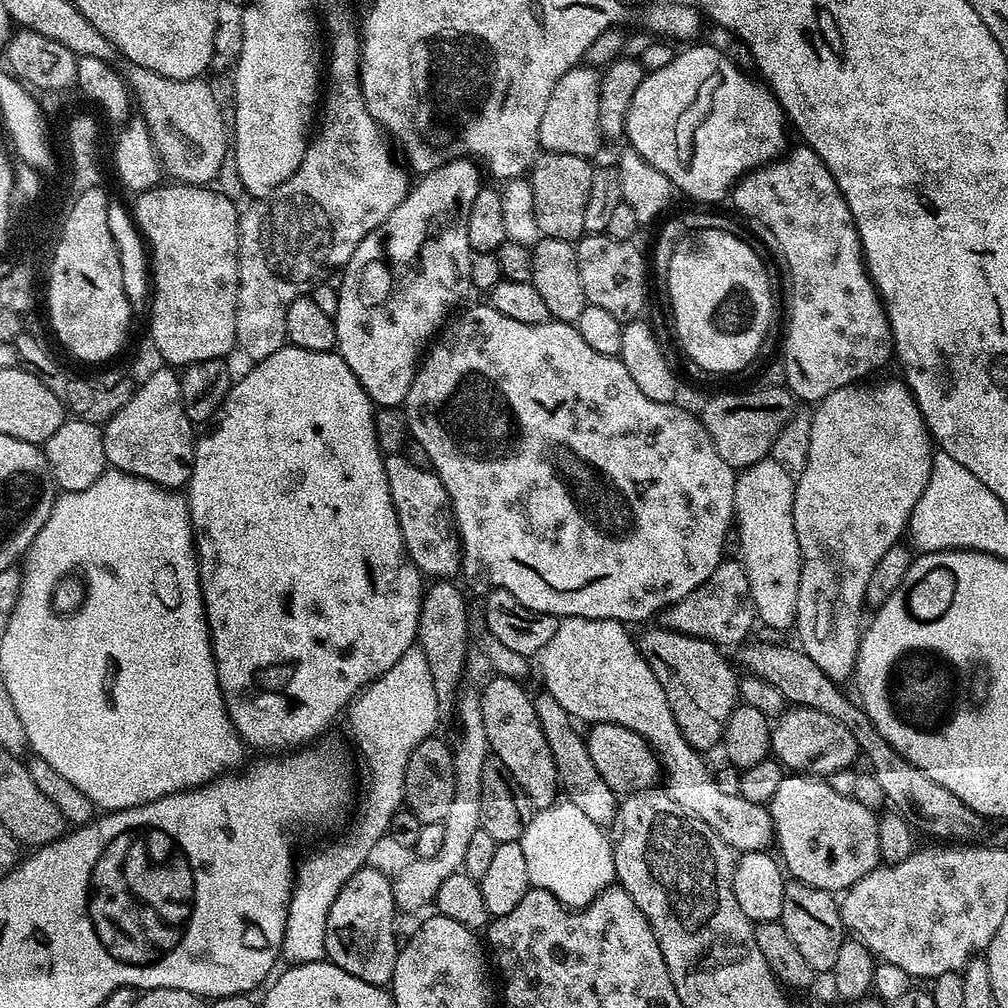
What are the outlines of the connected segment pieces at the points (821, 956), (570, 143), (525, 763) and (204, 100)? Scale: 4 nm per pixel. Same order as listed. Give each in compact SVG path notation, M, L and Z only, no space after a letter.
M789 879L782 894L782 914L778 921L790 934L790 942L798 946L802 958L810 962L813 973L831 973L838 958L838 950L846 938L846 929L840 917L840 906L837 897L826 890L806 886L800 880Z
M587 66L566 70L566 74L558 78L554 94L550 94L550 102L546 102L546 110L542 113L542 126L538 126L540 146L543 151L592 158L592 155L599 150L600 144L602 145L598 126L600 78L601 73L597 69Z
M493 675L493 680L489 682L480 692L480 705L482 706L482 722L486 722L486 738L491 755L497 756L514 774L518 781L518 786L528 795L528 800L537 809L548 808L557 803L558 793L561 791L558 774L555 772L554 757L547 745L546 737L542 732L542 726L539 725L538 714L535 713L533 697L523 688L519 679L512 679L506 676Z
M121 61L118 71L124 77L129 91L133 94L140 106L141 119L151 134L156 153L159 155L163 171L173 181L183 184L199 184L201 186L213 183L219 174L219 170L230 152L230 130L226 128L226 120L219 102L211 86L205 79L196 77L194 79L172 80L165 76L158 75L152 70L138 66L137 63Z

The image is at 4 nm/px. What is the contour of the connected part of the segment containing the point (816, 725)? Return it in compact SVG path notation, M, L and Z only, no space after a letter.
M792 706L779 713L777 720L772 724L771 755L793 773L827 778L838 770L852 768L858 760L854 734L821 710Z

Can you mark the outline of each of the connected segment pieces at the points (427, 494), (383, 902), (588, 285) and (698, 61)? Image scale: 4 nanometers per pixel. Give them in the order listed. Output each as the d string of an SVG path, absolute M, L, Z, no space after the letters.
M402 454L385 455L384 469L390 498L398 514L400 533L416 569L425 577L437 580L459 577L464 549L460 547L460 533L454 527L452 500L446 494L446 486L442 486L431 468L422 470Z
M373 866L358 869L342 886L334 906L326 918L325 957L346 974L362 978L381 986L387 985L396 975L398 940L396 944L396 899L392 893L392 880Z
M585 234L575 241L576 245L576 257L578 258L578 274L582 277L582 290L586 294L586 298L590 304L594 306L602 306L602 310L607 310L609 314L614 314L614 318L618 318L621 322L627 322L630 320L639 320L645 315L644 303L648 300L648 272L650 276L650 268L646 263L646 256L639 252L635 247L637 246L631 240L615 240L610 238L607 234L603 235L589 235Z
M696 42L685 48L688 48L685 52L677 51L662 70L648 72L642 86L634 90L624 136L654 170L662 170L670 178L677 193L685 192L692 200L712 204L723 196L725 199L737 180L763 164L773 163L789 147L790 125L771 88L759 79L751 80L747 71L731 61L729 53L720 52L707 42Z

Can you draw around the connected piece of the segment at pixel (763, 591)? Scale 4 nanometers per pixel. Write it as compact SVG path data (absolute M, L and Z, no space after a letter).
M771 458L759 460L743 469L737 475L734 486L734 532L740 535L739 559L746 570L750 586L752 606L756 609L756 619L762 625L780 632L783 628L791 629L796 623L798 606L798 586L800 585L800 547L798 534L794 534L794 483L793 473L787 472Z

